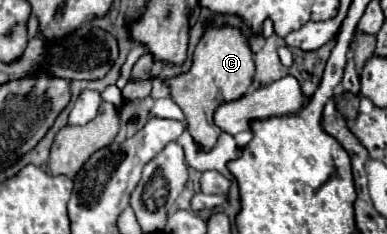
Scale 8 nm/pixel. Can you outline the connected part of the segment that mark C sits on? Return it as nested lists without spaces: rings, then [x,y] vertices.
[[[205,22],[205,32],[199,44],[195,46],[191,68],[179,76],[165,80],[165,84],[171,90],[171,98],[179,104],[179,108],[185,114],[191,136],[207,150],[215,146],[221,134],[221,130],[213,122],[215,108],[223,102],[241,98],[251,88],[253,74],[255,74],[255,64],[253,64],[249,38],[235,26],[229,26],[229,24],[215,26]]]

